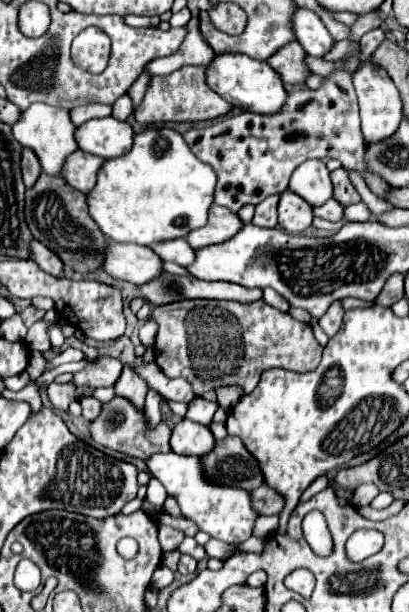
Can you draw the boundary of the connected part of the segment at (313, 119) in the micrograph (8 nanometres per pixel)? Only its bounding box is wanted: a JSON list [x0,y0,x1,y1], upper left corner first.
[184,66,388,212]

